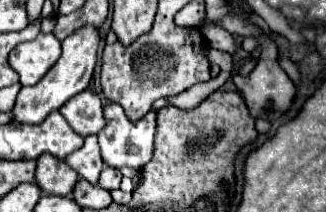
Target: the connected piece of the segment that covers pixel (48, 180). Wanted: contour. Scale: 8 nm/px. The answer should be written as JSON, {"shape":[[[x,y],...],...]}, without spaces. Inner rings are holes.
{"shape":[[[49,153],[37,159],[35,181],[49,195],[69,195],[77,183],[79,175],[63,161]]]}

